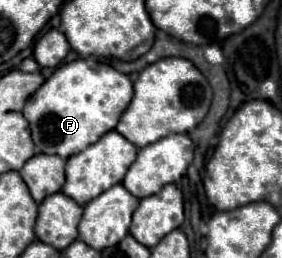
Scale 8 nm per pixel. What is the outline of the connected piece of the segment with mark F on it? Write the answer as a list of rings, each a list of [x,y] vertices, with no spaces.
[[[76,59],[60,65],[50,79],[26,101],[24,117],[30,123],[36,151],[68,159],[96,143],[118,125],[120,115],[132,101],[132,81],[128,75],[96,59]]]

